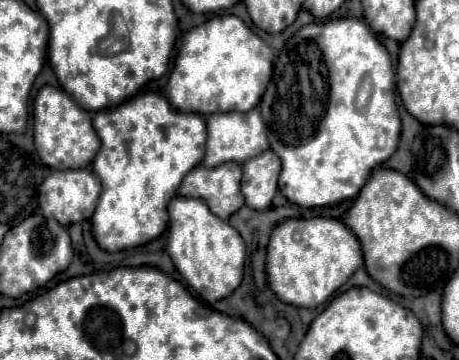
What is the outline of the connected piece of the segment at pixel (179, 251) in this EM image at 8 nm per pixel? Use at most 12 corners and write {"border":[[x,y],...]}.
{"border":[[172,198],[166,252],[206,304],[242,282],[246,246],[198,198]]}

